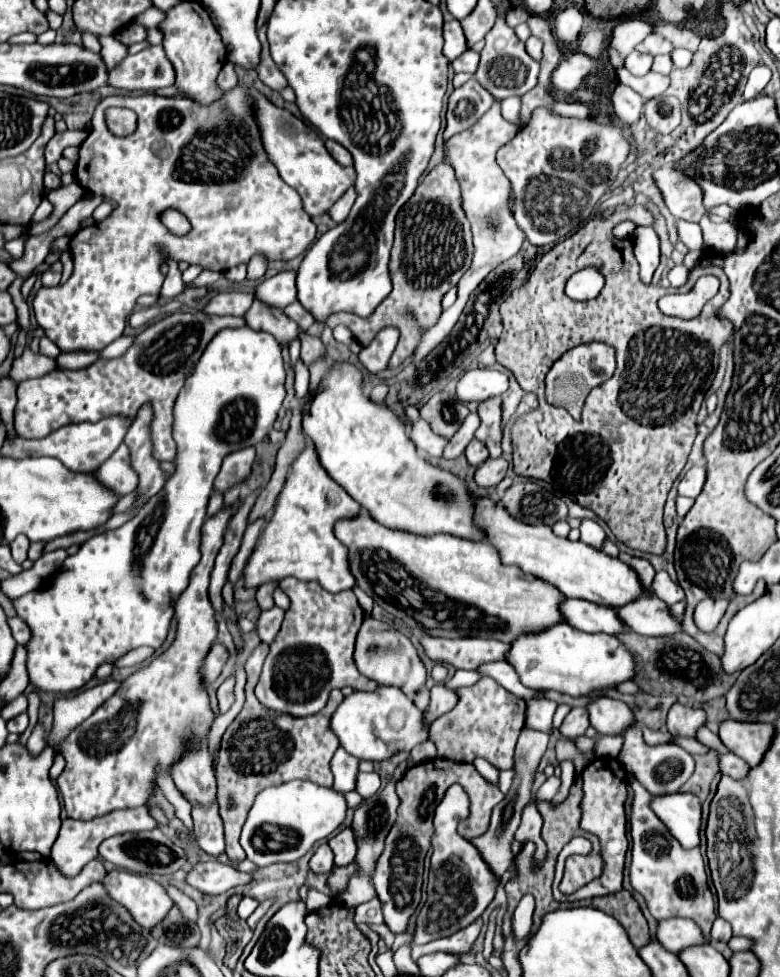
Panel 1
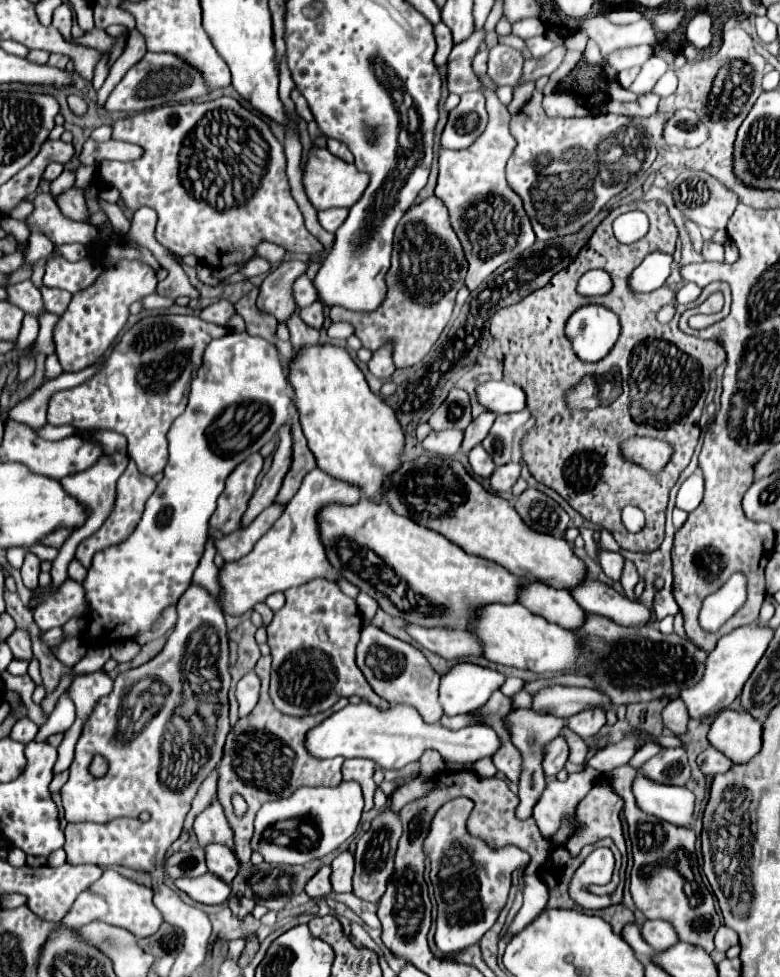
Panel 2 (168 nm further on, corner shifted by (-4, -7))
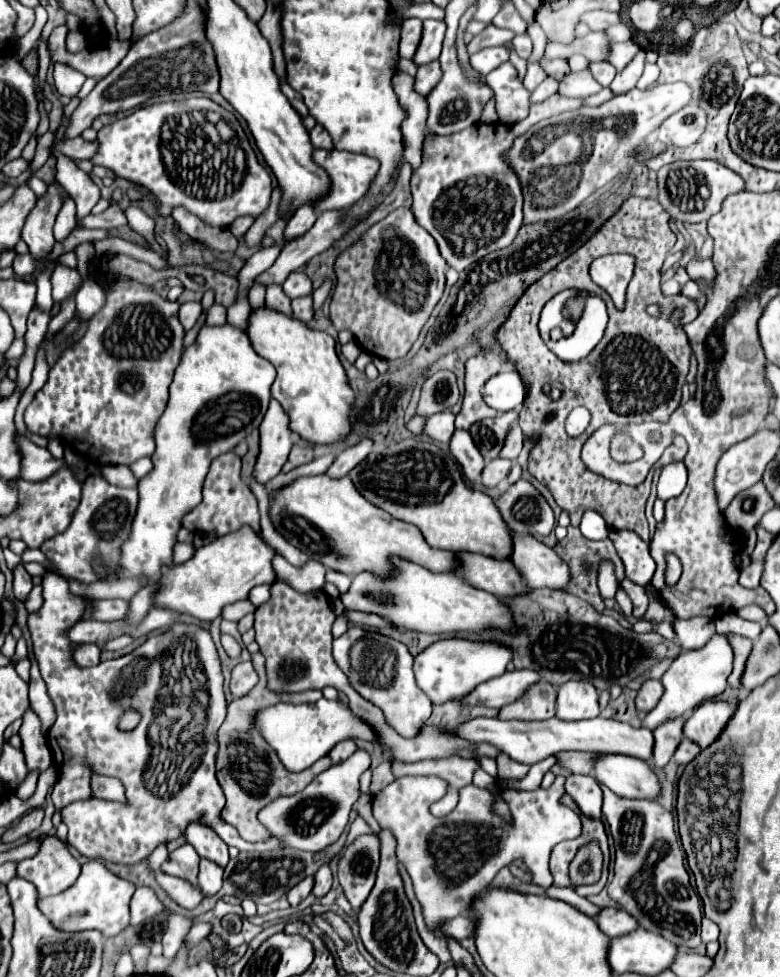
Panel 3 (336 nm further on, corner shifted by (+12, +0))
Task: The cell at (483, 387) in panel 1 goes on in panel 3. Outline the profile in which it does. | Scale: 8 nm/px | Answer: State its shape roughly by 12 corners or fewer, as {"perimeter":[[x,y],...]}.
{"perimeter":[[514,368],[492,376],[484,402],[498,412],[518,410],[526,386]]}

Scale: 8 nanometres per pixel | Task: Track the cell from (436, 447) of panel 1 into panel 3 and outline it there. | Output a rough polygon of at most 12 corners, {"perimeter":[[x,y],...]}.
{"perimeter":[[432,414],[422,434],[434,442],[450,442],[454,414]]}

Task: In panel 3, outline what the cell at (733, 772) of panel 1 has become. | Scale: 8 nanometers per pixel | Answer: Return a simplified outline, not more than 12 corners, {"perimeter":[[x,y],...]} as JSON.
{"perimeter":[[682,738],[674,760],[690,764],[700,752],[696,742]]}

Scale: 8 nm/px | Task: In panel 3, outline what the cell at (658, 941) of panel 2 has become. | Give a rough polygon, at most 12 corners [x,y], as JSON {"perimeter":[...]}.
{"perimeter":[[602,908],[596,922],[610,938],[640,926],[622,908]]}

